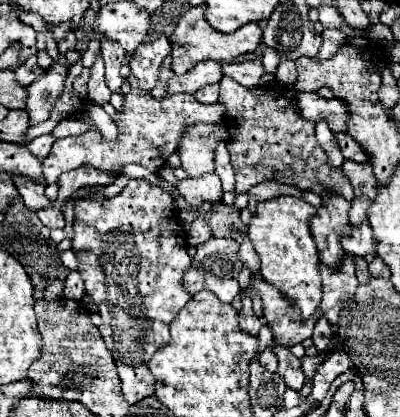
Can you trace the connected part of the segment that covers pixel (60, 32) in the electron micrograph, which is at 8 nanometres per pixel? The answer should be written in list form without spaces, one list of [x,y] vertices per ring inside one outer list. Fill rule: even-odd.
[[[60,23],[60,25],[46,25],[46,27],[48,27],[48,31],[54,35],[54,41],[56,41],[56,43],[60,43],[60,39],[66,39],[68,33],[74,33],[72,25],[68,25],[68,23]]]

